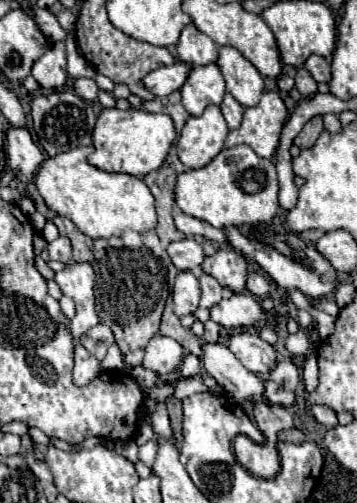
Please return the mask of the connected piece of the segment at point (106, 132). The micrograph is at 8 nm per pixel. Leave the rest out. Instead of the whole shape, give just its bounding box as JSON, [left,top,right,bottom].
[89,109,177,177]

